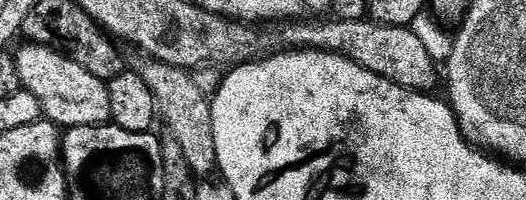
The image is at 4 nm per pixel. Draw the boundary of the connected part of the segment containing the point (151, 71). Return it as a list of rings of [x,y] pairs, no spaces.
[[[152,59],[142,60],[141,66],[136,66],[135,72],[147,83],[151,95],[157,101],[160,120],[165,120],[168,136],[179,143],[179,148],[193,168],[198,178],[208,178],[209,172],[217,169],[217,156],[215,155],[215,135],[211,123],[211,104],[206,90],[197,86],[196,80],[186,70],[177,69],[174,65],[164,65],[162,61]]]

